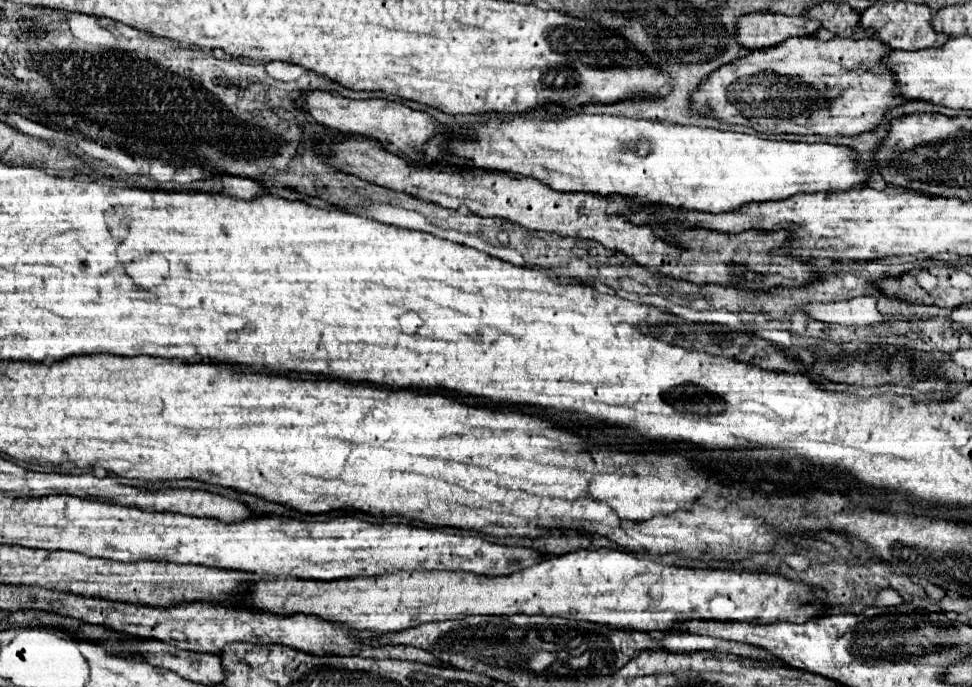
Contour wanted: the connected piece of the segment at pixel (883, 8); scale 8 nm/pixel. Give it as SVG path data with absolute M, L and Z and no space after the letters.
M876 1L860 15L860 27L874 29L874 39L880 39L882 43L888 43L892 49L930 49L930 47L941 47L950 38L947 35L936 33L930 25L932 11L926 5L916 3L890 3L890 1Z

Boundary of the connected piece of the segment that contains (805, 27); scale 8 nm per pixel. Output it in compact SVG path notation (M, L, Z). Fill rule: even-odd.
M750 13L740 17L736 23L736 39L740 39L740 47L752 51L762 47L772 47L790 37L806 37L814 35L820 27L818 21L800 17L788 17L780 13Z

